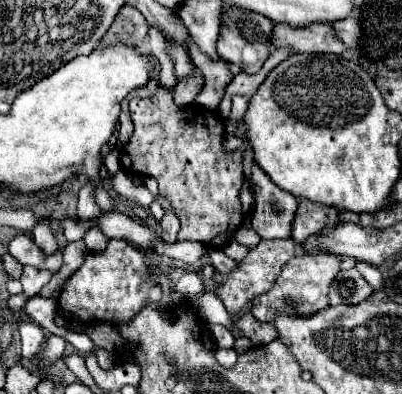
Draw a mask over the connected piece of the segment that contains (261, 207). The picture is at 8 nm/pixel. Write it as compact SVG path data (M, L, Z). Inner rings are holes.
M255 164L251 174L255 210L251 214L251 228L261 238L291 238L291 224L297 212L297 198L283 192L271 178Z

